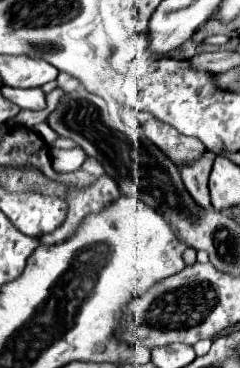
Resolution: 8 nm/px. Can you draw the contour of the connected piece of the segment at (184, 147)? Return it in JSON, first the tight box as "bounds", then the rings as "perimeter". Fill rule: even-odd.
{"bounds":[140,120,206,168],"perimeter":[[[148,120],[140,128],[144,136],[154,142],[178,168],[182,168],[186,162],[202,158],[206,152],[204,144],[194,144],[194,138],[178,134],[172,126],[164,126],[164,122]]]}

